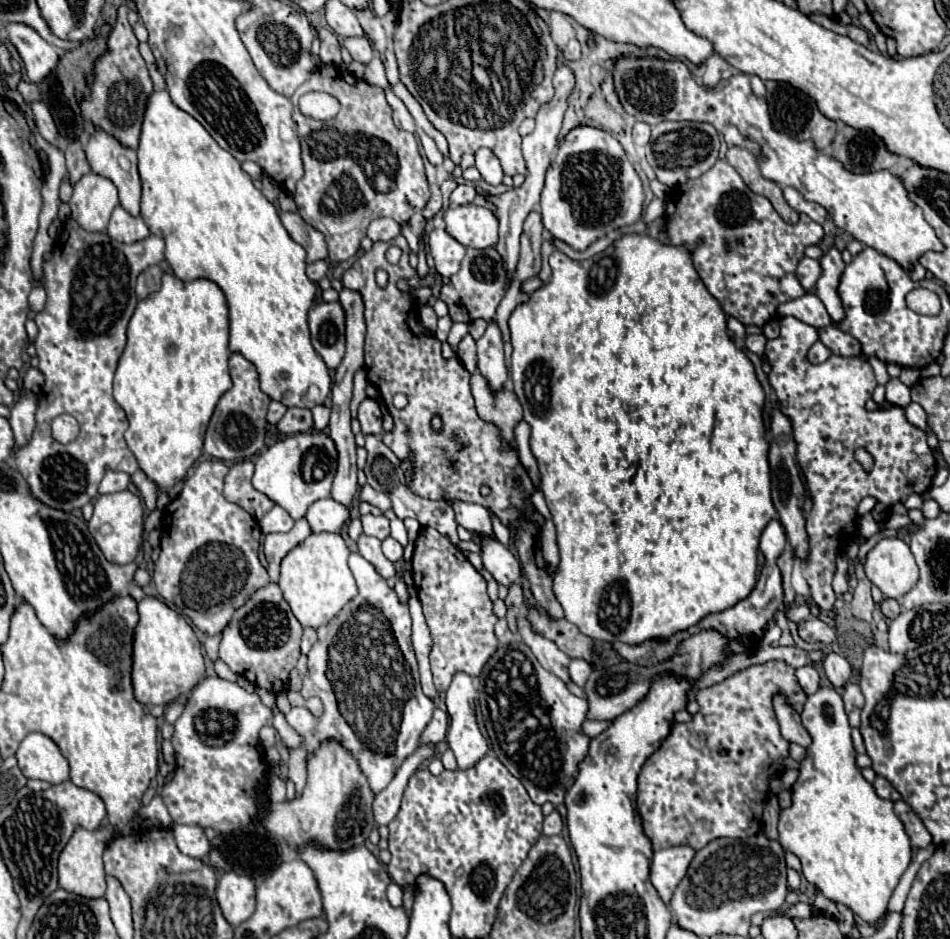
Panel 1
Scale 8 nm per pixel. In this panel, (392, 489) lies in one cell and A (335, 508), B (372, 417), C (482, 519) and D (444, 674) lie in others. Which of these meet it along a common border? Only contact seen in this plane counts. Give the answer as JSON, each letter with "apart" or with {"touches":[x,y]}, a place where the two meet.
{"A":"apart","B":{"touches":[373,434]},"C":{"touches":[454,514]},"D":{"touches":[443,535]}}

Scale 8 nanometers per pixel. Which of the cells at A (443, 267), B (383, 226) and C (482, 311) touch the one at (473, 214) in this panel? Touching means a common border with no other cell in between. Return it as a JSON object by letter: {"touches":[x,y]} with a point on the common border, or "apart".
{"A":{"touches":[453,237]},"B":"apart","C":{"touches":[480,248]}}

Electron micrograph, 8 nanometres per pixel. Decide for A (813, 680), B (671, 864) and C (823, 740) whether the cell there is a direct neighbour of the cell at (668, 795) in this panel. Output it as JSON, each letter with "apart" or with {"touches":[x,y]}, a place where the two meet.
{"A":{"touches":[799,682]},"B":{"touches":[676,845]},"C":{"touches":[803,704]}}

